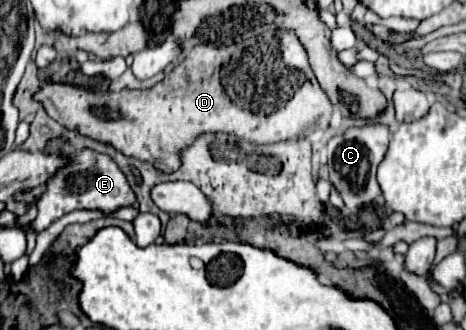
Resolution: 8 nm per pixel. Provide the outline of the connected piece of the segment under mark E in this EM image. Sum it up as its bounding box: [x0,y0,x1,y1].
[33,137,135,231]

